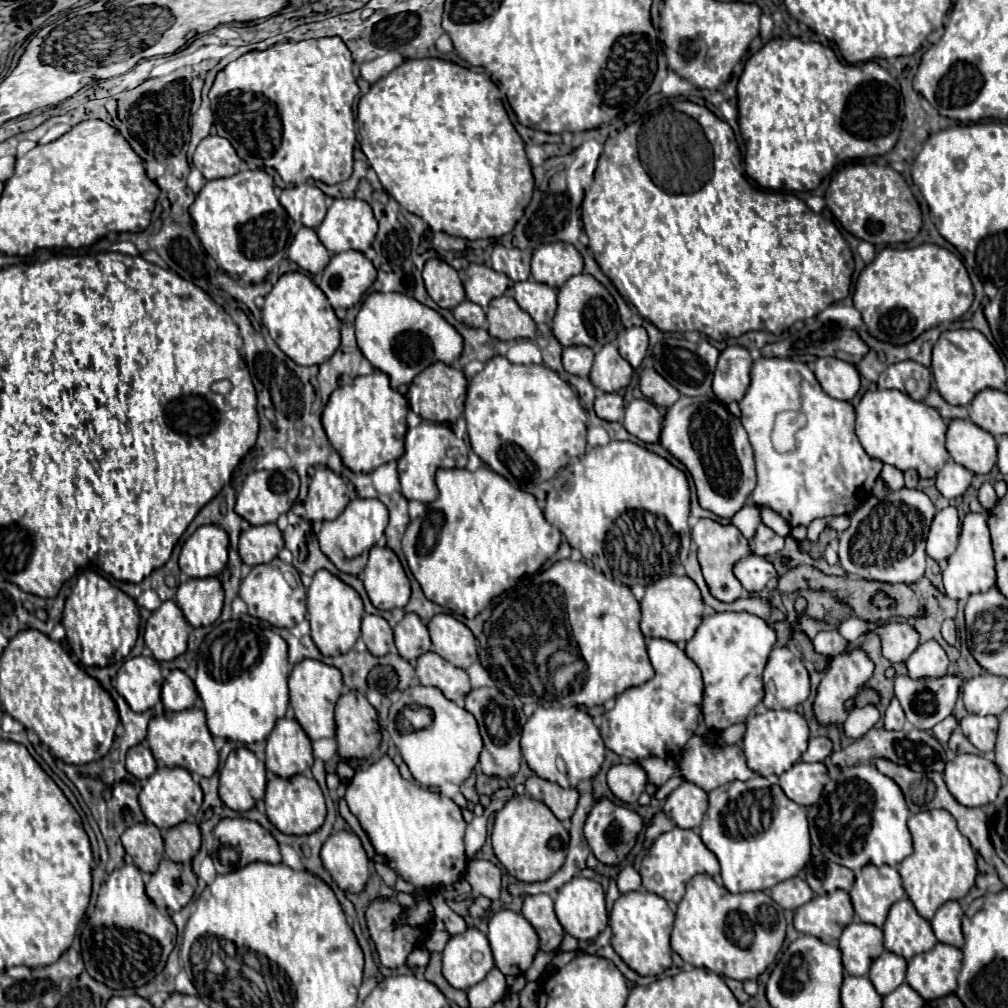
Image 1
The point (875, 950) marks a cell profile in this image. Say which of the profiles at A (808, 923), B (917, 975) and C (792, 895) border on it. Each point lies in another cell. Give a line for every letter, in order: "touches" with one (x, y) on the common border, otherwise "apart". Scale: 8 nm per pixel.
A: touches (843, 930)
B: apart
C: apart

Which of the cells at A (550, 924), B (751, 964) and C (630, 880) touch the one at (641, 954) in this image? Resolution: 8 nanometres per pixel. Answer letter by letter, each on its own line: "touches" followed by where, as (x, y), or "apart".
A: apart
B: touches (671, 929)
C: touches (631, 891)

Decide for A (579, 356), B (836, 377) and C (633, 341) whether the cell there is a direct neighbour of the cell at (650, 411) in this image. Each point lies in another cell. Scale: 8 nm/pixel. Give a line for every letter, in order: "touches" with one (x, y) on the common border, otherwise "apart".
A: apart
B: apart
C: apart

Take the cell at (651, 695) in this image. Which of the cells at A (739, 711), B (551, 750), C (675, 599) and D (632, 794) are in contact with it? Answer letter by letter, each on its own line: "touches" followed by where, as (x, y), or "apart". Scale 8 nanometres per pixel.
A: touches (702, 681)
B: touches (601, 738)
C: touches (662, 638)
D: touches (630, 760)

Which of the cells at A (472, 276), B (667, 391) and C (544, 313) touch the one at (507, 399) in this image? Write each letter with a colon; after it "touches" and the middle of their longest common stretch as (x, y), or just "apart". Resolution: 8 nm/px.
A: apart
B: apart
C: apart

